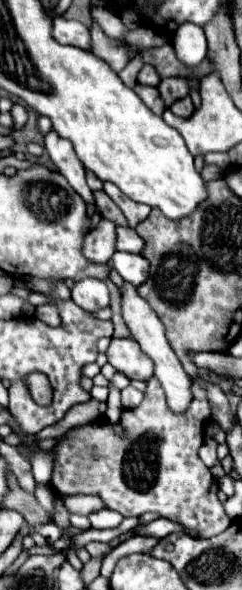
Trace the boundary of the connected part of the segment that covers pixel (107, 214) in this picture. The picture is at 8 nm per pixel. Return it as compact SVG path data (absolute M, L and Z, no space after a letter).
M94 192L94 200L96 200L98 212L100 212L104 218L114 220L118 226L126 226L126 218L124 218L122 210L112 202L110 196L106 196L106 192Z

